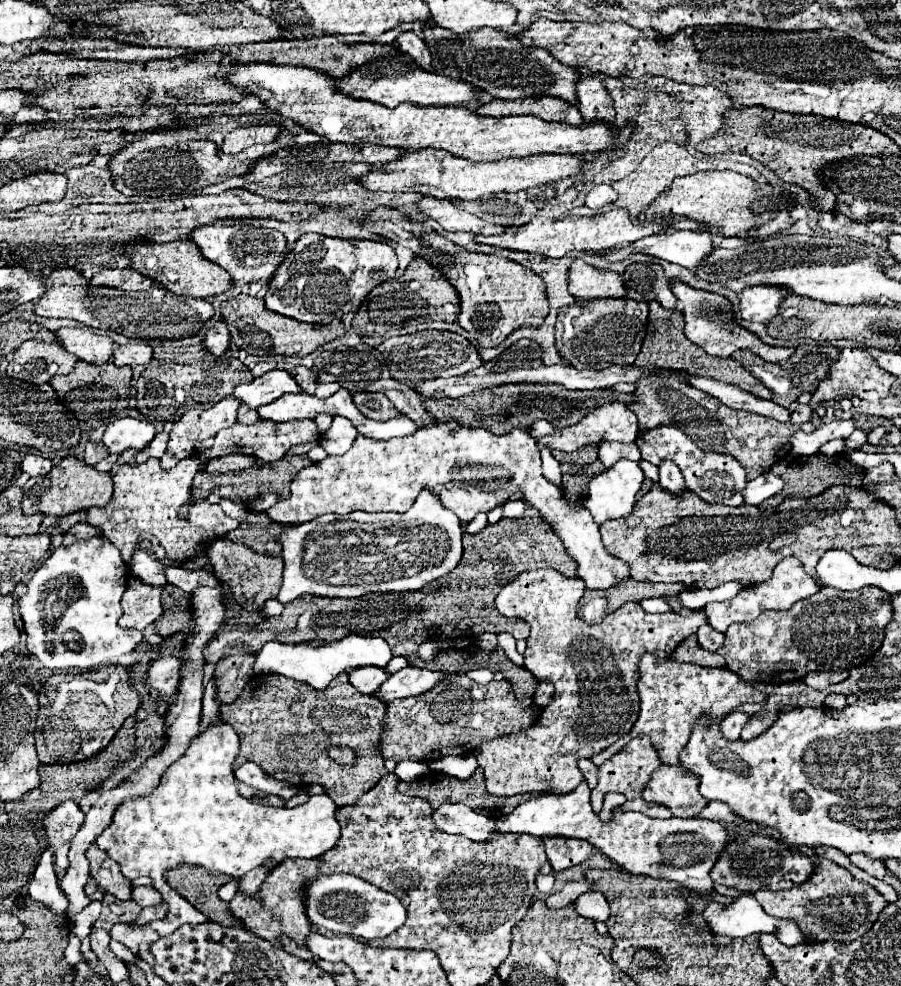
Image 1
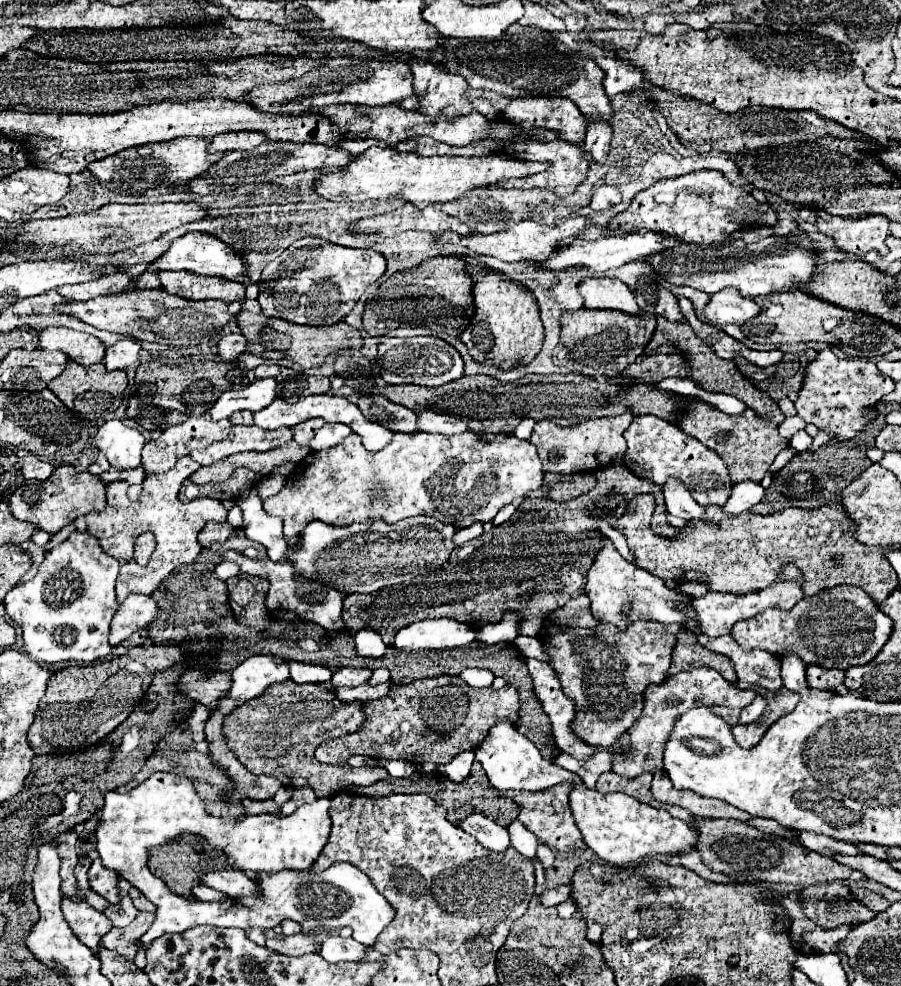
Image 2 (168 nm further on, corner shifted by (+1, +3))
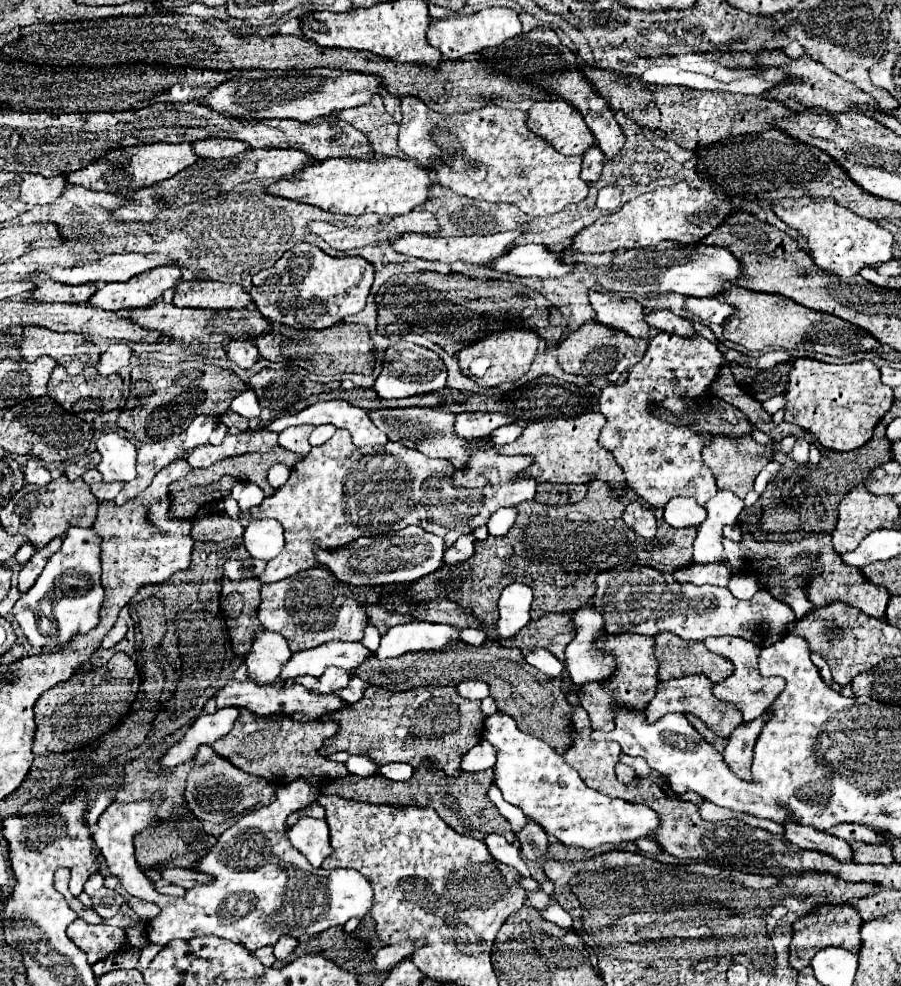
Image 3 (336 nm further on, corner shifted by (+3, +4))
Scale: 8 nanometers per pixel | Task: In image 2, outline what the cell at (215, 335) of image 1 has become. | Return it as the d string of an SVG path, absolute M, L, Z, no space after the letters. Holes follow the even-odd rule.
M229 334L229 336L223 336L223 338L219 340L217 348L219 348L221 360L231 362L231 360L235 360L239 354L245 352L247 340L245 340L241 334Z

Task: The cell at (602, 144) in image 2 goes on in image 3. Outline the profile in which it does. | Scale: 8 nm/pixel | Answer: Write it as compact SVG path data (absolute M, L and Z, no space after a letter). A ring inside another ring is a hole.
M591 145L585 153L583 153L583 169L581 169L581 177L587 183L593 183L599 179L601 169L603 169L603 161L605 155L597 145Z

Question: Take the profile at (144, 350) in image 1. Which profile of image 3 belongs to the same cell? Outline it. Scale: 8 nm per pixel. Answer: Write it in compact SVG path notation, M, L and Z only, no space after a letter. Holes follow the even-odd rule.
M115 343L115 345L109 345L109 349L101 355L101 361L99 361L99 375L101 377L107 377L111 373L117 373L121 367L127 367L129 365L129 359L131 359L131 347L125 345L125 343Z

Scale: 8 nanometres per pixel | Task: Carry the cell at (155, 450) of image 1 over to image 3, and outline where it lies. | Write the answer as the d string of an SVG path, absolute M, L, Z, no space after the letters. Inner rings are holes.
M99 481L99 483L93 483L91 485L91 493L99 499L99 501L113 501L117 495L119 495L119 491L123 489L123 485L125 483L121 483L121 481L113 481L113 483L105 483L105 481Z

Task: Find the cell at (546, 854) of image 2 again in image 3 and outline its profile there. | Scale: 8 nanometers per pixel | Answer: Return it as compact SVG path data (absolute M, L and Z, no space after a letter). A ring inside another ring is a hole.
M529 821L523 831L519 833L519 849L525 855L525 859L529 861L537 861L539 857L543 857L547 853L549 841L547 841L547 833L543 831L541 825Z

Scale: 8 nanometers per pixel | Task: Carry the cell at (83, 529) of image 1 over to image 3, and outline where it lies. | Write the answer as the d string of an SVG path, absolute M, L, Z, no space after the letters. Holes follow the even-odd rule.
M55 537L49 545L45 545L43 549L37 549L35 555L23 565L23 569L21 569L21 573L19 573L19 591L21 591L21 593L25 593L25 591L35 583L35 579L39 577L39 573L43 571L45 563L47 563L47 559L49 559L55 551L59 551L59 545L61 545L61 537Z

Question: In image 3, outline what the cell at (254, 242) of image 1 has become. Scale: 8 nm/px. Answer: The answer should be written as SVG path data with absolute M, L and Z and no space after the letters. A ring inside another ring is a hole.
M163 265L139 273L125 283L97 283L95 295L87 301L105 311L147 307L157 301L165 289L181 279L181 269L177 265Z

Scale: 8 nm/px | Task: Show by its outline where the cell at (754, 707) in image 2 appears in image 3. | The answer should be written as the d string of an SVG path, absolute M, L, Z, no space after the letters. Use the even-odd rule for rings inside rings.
M723 635L723 637L707 637L703 643L709 651L713 651L721 657L727 657L735 665L735 673L731 673L731 677L727 677L725 681L717 683L713 687L713 693L715 693L715 697L719 697L727 703L735 703L735 707L743 713L743 721L757 719L761 713L765 713L771 707L771 703L779 697L779 693L785 689L785 679L783 677L763 677L759 673L757 659L759 659L761 649L753 641L747 641L743 637Z

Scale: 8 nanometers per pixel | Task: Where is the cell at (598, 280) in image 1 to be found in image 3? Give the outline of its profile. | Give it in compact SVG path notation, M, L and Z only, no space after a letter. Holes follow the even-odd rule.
M589 289L589 301L597 313L599 323L631 333L633 337L649 339L649 325L643 319L643 307L637 299Z

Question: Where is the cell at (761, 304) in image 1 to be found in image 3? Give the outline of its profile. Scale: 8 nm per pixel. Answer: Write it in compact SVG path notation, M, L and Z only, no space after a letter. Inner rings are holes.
M689 297L685 303L685 309L691 311L695 319L699 319L705 325L711 325L711 323L723 325L735 313L733 305L715 297Z

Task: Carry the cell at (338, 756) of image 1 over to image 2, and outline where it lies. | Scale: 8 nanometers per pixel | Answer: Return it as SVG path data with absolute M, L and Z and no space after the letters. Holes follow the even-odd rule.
M459 676L425 678L405 686L391 684L385 698L363 704L365 724L357 732L323 742L315 750L315 758L323 764L347 764L349 756L361 754L413 764L449 764L459 752L477 748L497 720L507 718L515 722L517 712L519 694L513 686L505 686L501 690L471 688Z

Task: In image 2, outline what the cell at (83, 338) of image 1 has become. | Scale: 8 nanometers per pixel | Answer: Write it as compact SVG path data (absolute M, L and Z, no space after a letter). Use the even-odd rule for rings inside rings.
M45 328L39 332L39 348L41 350L59 350L69 356L69 360L91 366L103 360L105 346L91 334L77 332L71 328Z

